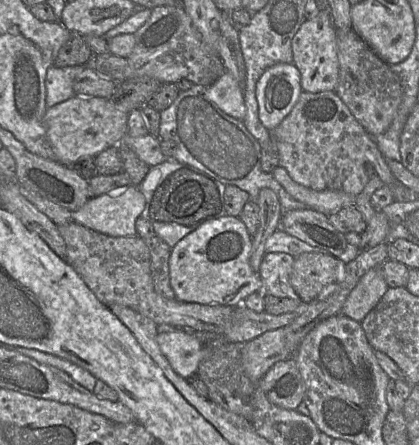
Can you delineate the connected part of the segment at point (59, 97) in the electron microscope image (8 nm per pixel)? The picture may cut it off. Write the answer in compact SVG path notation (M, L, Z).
M85 66L56 67L48 68L45 77L46 108L64 102L75 95L73 80Z

